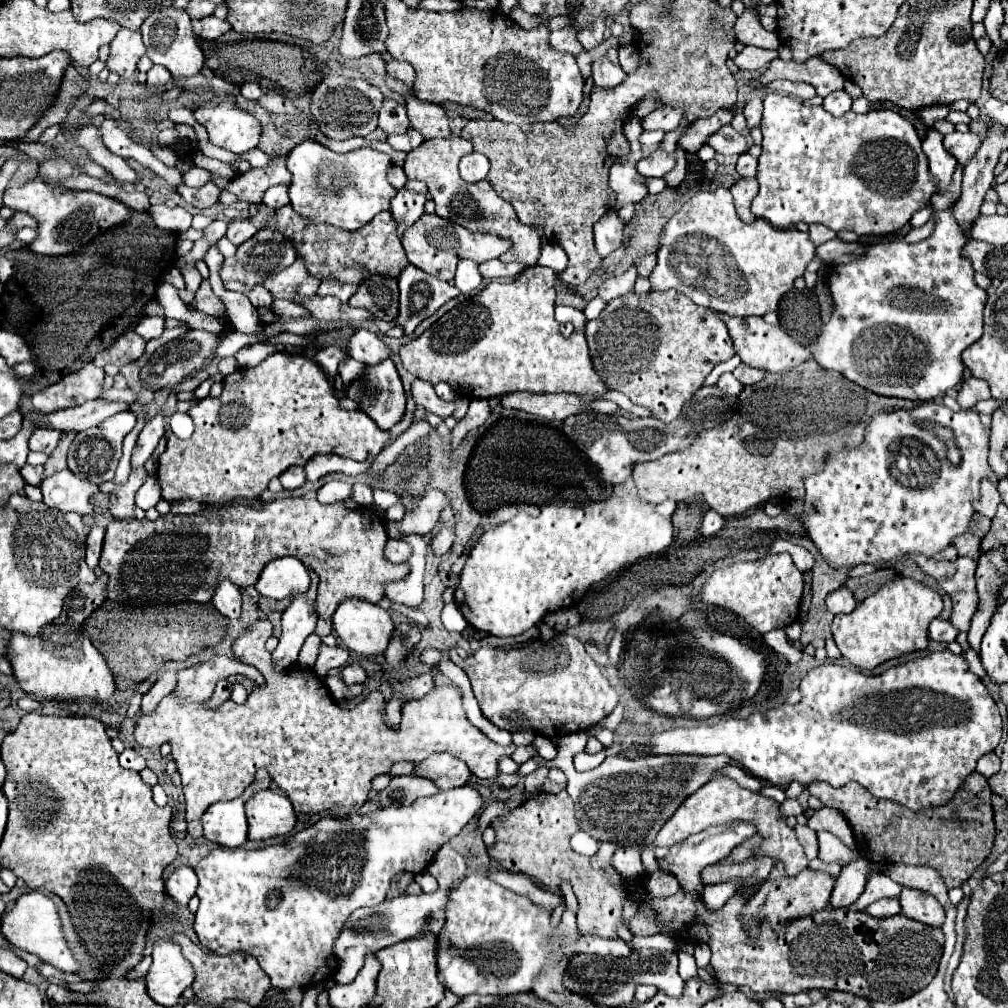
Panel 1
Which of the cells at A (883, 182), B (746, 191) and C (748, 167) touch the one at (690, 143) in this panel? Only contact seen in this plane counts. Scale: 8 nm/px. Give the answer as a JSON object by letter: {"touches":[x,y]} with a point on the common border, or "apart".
{"A":"apart","B":"apart","C":"apart"}

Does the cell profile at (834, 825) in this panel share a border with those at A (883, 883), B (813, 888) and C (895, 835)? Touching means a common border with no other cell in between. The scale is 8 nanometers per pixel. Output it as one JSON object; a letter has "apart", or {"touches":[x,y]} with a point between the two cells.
{"A":"apart","B":"apart","C":{"touches":[846,821]}}

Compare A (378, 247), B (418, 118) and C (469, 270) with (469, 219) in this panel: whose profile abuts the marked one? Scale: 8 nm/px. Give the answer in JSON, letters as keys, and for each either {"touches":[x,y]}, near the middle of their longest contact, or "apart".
{"A":"apart","B":{"touches":[437,137]},"C":"apart"}

